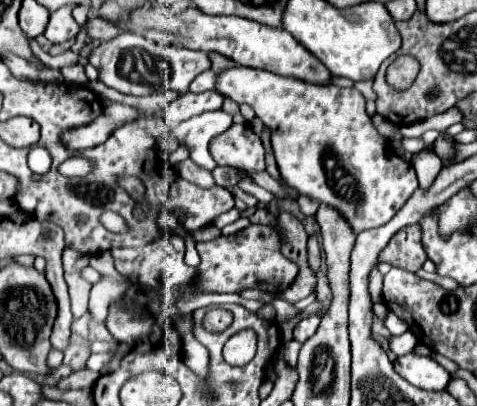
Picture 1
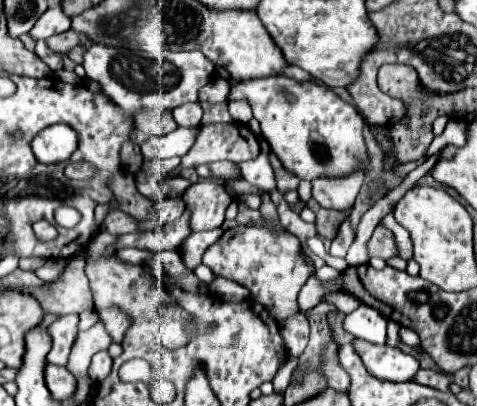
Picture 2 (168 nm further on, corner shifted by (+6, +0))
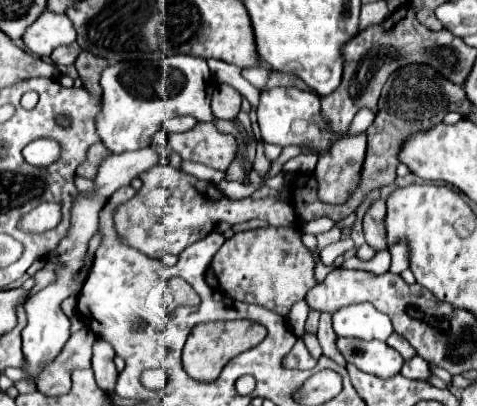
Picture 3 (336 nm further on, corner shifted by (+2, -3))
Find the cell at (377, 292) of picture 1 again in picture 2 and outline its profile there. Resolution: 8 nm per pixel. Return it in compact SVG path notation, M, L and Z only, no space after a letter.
M376 227L370 241L366 243L368 255L370 257L382 257L384 261L398 257L398 245L394 239L394 233L388 231L386 227Z

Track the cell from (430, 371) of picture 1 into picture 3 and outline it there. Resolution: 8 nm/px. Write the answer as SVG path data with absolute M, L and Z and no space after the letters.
M336 338L336 348L358 370L378 378L390 378L400 372L402 356L386 342L366 342L358 338Z

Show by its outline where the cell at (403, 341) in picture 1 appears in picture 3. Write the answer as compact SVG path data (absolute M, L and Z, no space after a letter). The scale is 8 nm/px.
M368 302L352 304L332 314L332 326L338 336L362 340L386 340L392 334L392 322Z

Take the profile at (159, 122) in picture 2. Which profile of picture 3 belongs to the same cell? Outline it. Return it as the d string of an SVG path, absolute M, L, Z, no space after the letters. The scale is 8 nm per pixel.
M198 124L184 134L170 134L170 146L184 160L226 170L236 158L238 144L232 136L220 134L214 124Z

